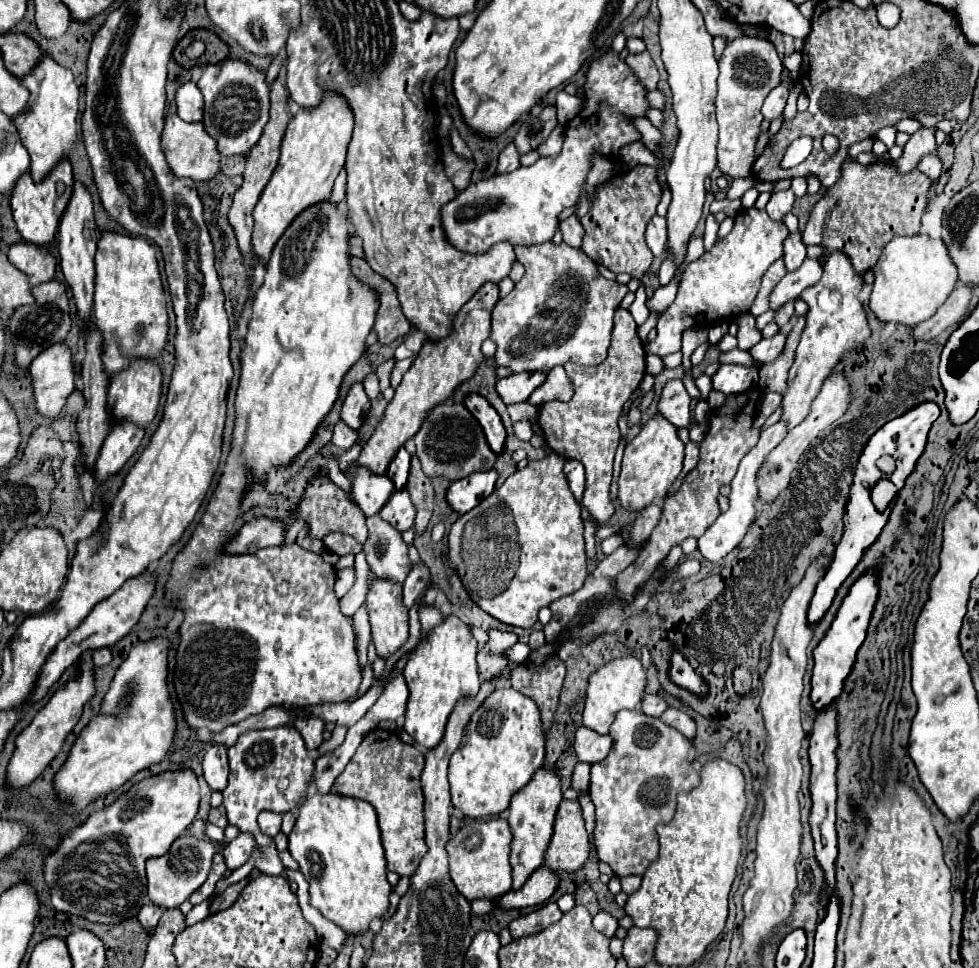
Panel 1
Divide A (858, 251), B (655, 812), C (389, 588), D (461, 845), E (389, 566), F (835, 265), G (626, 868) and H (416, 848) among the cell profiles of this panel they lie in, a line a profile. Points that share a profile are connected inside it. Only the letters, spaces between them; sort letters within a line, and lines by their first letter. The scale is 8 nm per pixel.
A
B G
C
D
E
F
H

